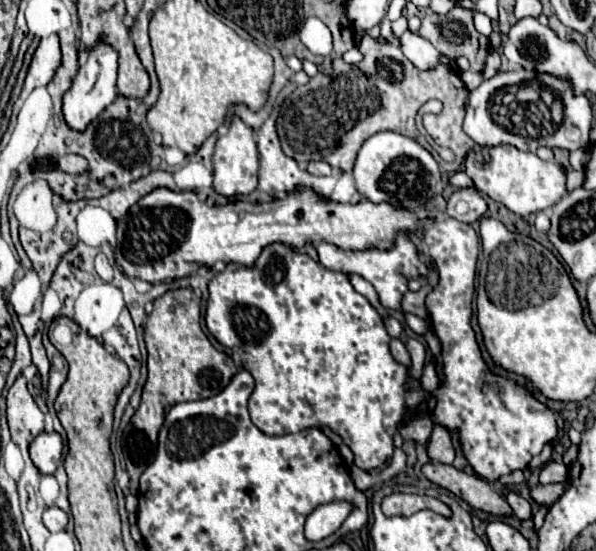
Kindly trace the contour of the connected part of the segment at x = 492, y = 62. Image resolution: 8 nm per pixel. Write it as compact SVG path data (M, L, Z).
M497 50L491 51L486 58L486 62L483 70L484 78L489 79L493 77L499 70L500 65L501 65L500 53Z

